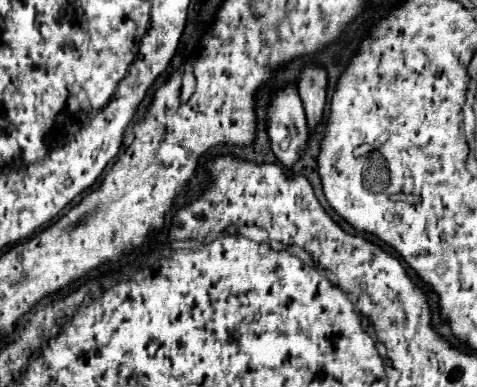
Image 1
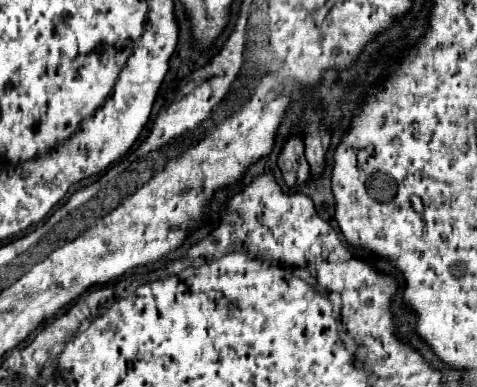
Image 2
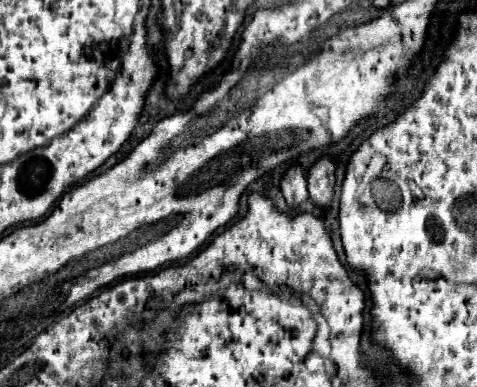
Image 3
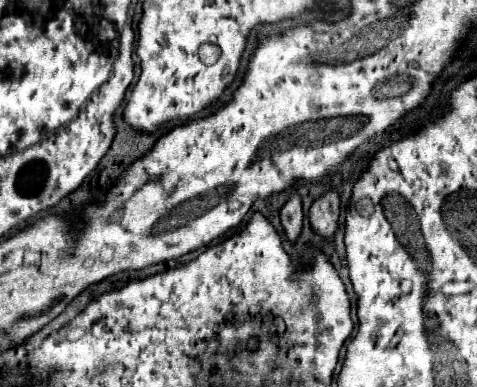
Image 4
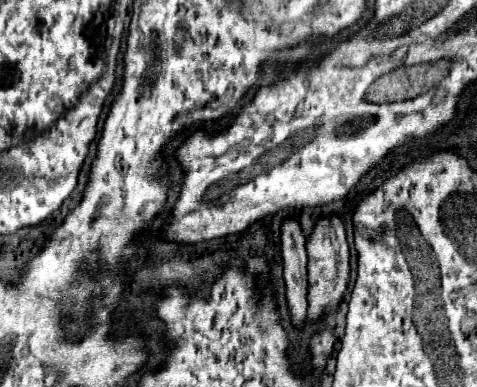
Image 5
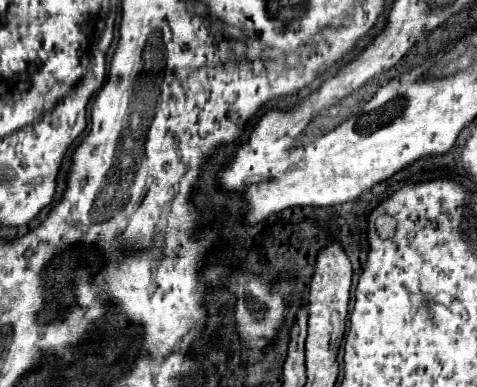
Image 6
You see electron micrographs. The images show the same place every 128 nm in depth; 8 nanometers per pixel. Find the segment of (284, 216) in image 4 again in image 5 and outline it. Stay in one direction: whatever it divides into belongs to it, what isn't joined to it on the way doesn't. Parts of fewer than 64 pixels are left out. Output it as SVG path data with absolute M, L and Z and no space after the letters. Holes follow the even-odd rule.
M286 218L282 224L282 258L284 258L284 280L286 298L292 314L292 324L302 326L306 320L306 238L296 218Z

